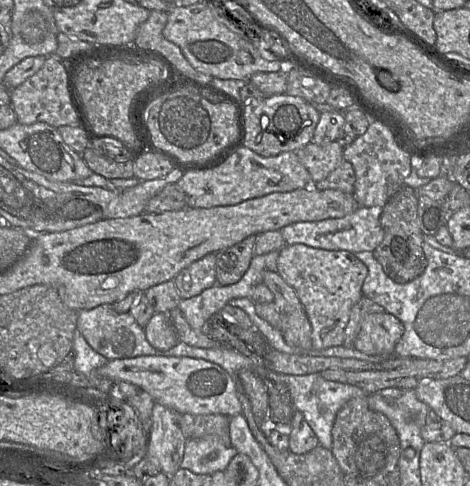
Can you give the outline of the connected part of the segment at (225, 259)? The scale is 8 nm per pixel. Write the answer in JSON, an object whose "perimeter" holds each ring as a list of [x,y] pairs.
{"perimeter":[[[250,235],[240,243],[216,253],[215,285],[232,285],[243,277],[254,257],[256,240],[256,235]]]}

